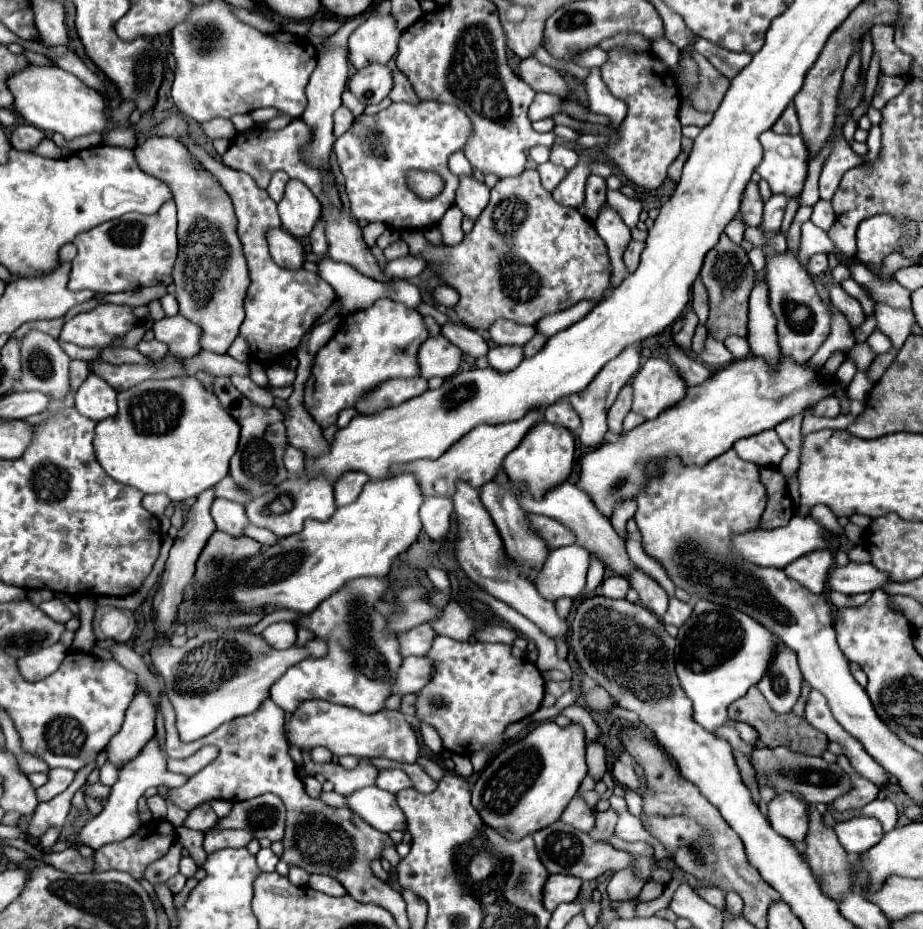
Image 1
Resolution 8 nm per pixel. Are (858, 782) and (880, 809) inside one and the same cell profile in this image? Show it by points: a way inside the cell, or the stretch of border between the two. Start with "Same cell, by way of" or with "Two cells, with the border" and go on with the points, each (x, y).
Two cells, with the border (833, 803), (838, 813), (844, 813), (845, 811), (862, 809), (866, 804), (877, 799)

